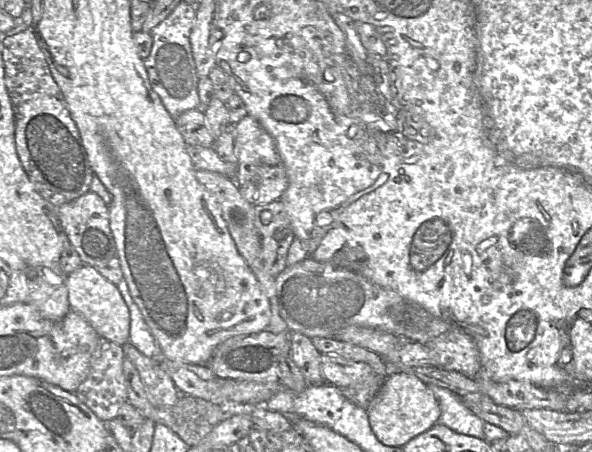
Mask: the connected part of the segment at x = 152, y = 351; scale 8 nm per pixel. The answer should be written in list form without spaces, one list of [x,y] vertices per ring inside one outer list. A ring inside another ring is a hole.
[[[125,278],[117,286],[130,313],[129,342],[146,357],[164,358],[157,341],[152,336],[149,327],[143,319],[141,311],[132,299]]]

